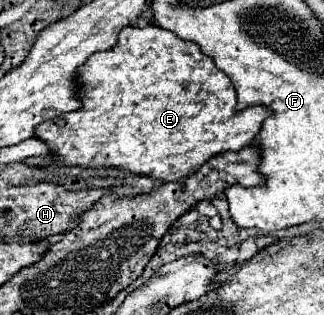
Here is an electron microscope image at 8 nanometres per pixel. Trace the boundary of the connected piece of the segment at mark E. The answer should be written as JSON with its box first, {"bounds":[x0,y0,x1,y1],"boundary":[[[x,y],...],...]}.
{"bounds":[34,25,268,183],"boundary":[[[148,25],[144,29],[124,27],[120,31],[116,47],[112,47],[108,51],[100,51],[100,53],[88,57],[88,61],[82,65],[82,69],[76,71],[76,83],[80,83],[78,97],[82,101],[82,109],[78,109],[74,113],[66,113],[64,117],[58,117],[56,121],[44,121],[34,129],[34,137],[44,141],[48,145],[48,149],[50,149],[50,153],[56,157],[56,161],[60,165],[66,165],[66,167],[78,165],[78,167],[90,167],[90,169],[100,169],[100,167],[104,167],[104,169],[124,169],[128,173],[146,175],[146,177],[152,177],[152,179],[164,181],[164,183],[178,181],[182,177],[190,177],[192,173],[196,173],[210,157],[220,155],[224,151],[240,151],[246,145],[250,145],[254,141],[254,135],[260,131],[262,121],[268,117],[266,107],[260,107],[260,105],[258,107],[248,107],[248,109],[236,113],[236,91],[234,91],[228,75],[214,65],[212,57],[204,55],[196,43],[186,43],[180,37],[176,37],[174,33],[170,33],[166,29],[160,29],[156,25]]]}

